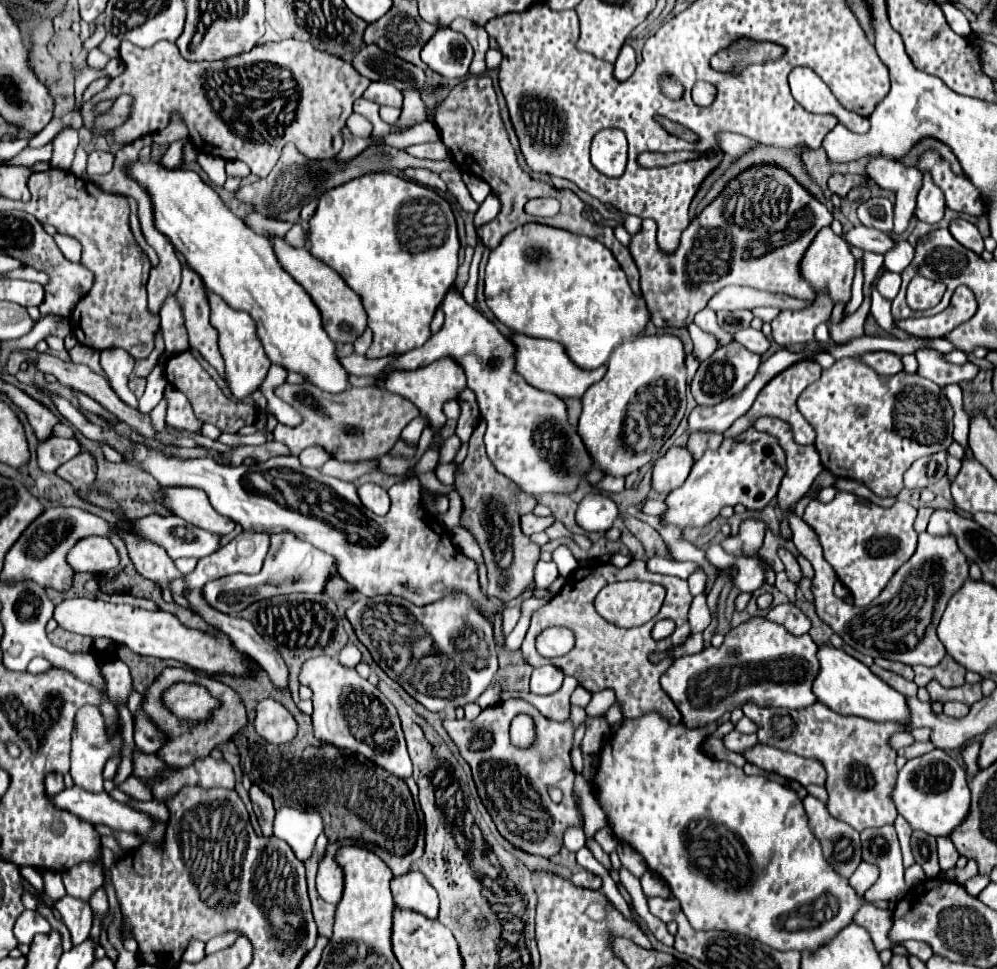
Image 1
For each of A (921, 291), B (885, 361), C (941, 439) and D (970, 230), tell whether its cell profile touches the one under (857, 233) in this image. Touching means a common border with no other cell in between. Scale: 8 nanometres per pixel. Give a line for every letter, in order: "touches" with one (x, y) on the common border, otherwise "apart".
A: apart
B: apart
C: apart
D: apart

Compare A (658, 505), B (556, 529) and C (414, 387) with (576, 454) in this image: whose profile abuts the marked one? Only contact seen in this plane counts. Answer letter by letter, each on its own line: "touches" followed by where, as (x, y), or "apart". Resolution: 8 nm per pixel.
A: apart
B: apart
C: touches (431, 363)

